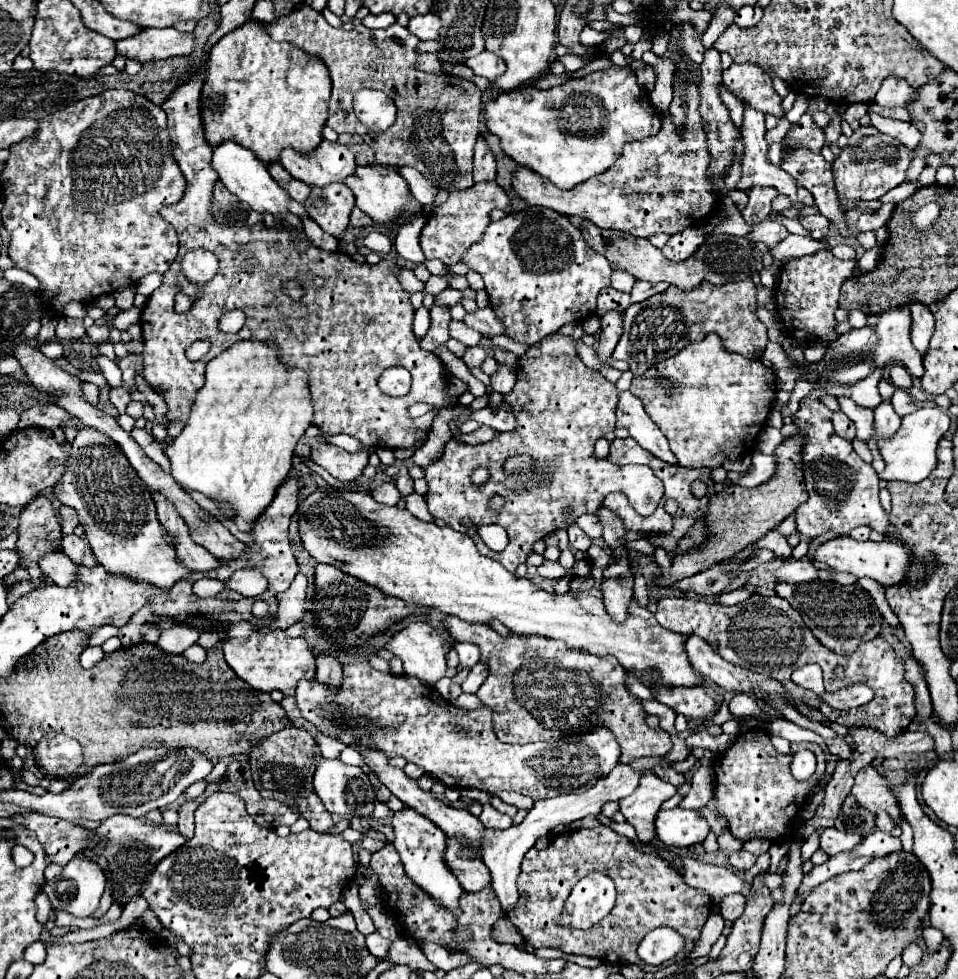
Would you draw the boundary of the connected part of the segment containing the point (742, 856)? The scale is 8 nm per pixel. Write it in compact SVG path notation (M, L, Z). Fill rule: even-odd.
M746 850L732 852L730 854L730 864L734 868L738 868L738 870L748 870L748 868L752 868L756 864L756 856L750 854L750 852L746 852Z

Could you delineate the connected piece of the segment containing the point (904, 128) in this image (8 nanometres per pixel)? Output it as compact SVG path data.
M870 112L870 118L872 118L872 126L878 132L882 132L886 136L892 136L894 140L902 142L902 146L906 146L908 150L914 150L918 146L922 134L918 132L918 128L914 128L914 124L890 120L890 118L882 118L882 116L874 114L874 112Z

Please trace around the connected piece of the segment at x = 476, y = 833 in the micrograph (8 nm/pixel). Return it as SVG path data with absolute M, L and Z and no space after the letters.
M354 744L352 748L362 754L364 762L366 762L368 768L378 776L378 780L380 780L394 796L398 796L406 806L410 806L410 808L414 808L416 812L420 812L422 816L430 818L444 834L456 836L456 838L468 838L468 842L480 850L480 834L482 834L482 828L484 828L484 826L482 826L482 822L480 822L476 816L472 816L468 810L452 808L452 806L448 806L442 798L436 798L432 792L422 790L422 788L416 784L416 780L412 780L410 776L406 776L406 772L404 772L402 768L390 766L390 764L388 764L388 756L386 756L382 750L370 750L370 748L358 746L358 744Z

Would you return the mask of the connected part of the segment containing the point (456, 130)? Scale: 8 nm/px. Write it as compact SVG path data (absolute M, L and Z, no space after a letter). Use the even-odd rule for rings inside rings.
M300 6L290 16L282 16L274 24L266 24L266 30L274 40L286 40L324 60L332 76L330 118L326 124L338 134L360 134L366 144L372 146L376 164L394 168L412 166L436 188L444 188L448 192L474 186L472 154L482 114L482 92L470 80L416 70L416 44L420 40L414 38L408 28L392 24L384 30L370 30L364 24L358 24L348 32L332 28L324 16L310 6ZM362 88L382 90L394 100L398 108L394 126L384 132L370 132L360 120L356 120L352 96Z

